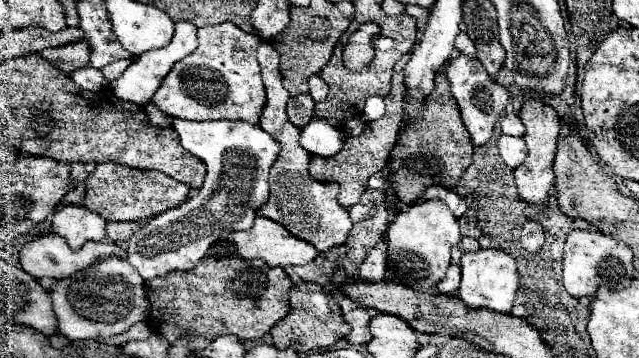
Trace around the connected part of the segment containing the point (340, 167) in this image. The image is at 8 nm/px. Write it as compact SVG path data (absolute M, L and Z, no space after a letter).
M404 55L396 61L394 73L392 73L392 89L390 95L384 97L386 101L386 113L380 121L368 123L358 137L348 137L344 141L342 151L338 151L334 157L312 157L310 159L310 175L316 181L336 181L340 185L338 201L342 207L350 207L360 201L360 195L364 193L368 185L368 177L382 171L388 163L390 151L398 141L398 133L402 127L402 97L404 97L404 83L402 83L402 67L408 63L410 55Z

